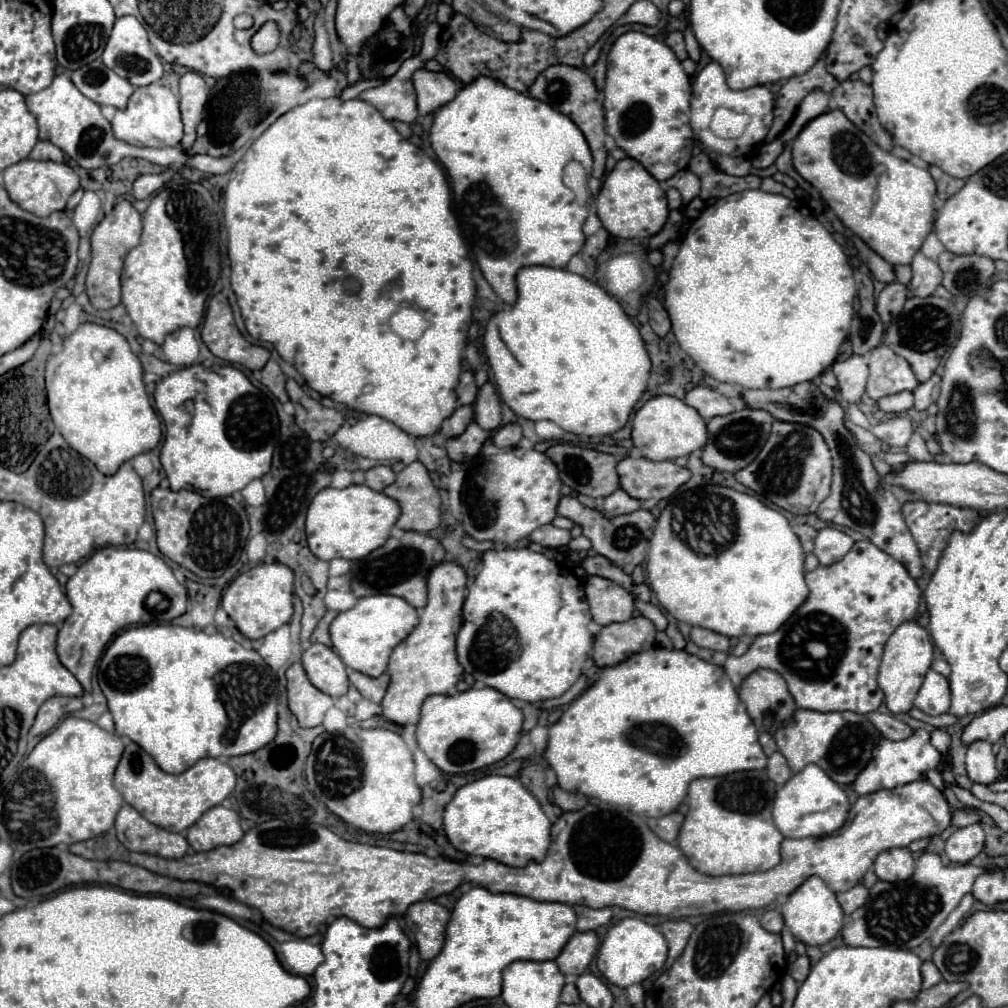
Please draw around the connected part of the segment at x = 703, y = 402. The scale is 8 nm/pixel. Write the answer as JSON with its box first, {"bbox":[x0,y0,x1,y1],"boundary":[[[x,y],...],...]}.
{"bbox":[684,386,736,420],"boundary":[[[696,386],[696,388],[692,388],[686,394],[684,402],[688,406],[696,408],[704,420],[712,420],[716,416],[724,416],[724,414],[730,414],[730,412],[736,410],[736,406],[734,406],[734,402],[730,398],[722,396],[720,392],[716,392],[710,386]]]}

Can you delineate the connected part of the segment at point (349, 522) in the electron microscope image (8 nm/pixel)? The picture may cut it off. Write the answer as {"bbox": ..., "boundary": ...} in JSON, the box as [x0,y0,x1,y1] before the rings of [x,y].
{"bbox":[306,484,400,560],"boundary":[[[366,484],[348,486],[344,490],[324,488],[316,494],[308,508],[306,516],[308,546],[312,554],[320,560],[334,558],[360,560],[388,540],[390,530],[396,524],[398,516],[400,516],[398,502],[382,492],[368,488]]]}

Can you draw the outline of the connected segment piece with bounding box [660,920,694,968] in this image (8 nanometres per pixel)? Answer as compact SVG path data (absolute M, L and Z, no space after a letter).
M668 920L660 926L666 942L668 942L668 960L666 968L672 966L672 962L684 952L684 946L688 944L688 938L694 930L694 926L688 920Z

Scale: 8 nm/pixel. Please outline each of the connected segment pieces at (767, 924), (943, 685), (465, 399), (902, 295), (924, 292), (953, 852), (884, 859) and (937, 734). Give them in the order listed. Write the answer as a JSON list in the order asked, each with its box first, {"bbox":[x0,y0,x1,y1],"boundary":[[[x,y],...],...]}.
[{"bbox":[760,910,784,934],"boundary":[[[768,910],[768,912],[764,912],[760,922],[762,922],[762,926],[764,926],[768,932],[774,932],[774,934],[778,934],[778,932],[782,930],[782,926],[784,926],[782,916],[780,916],[778,910]]]},{"bbox":[914,670,950,716],"boundary":[[[928,670],[924,684],[918,690],[918,696],[914,700],[914,706],[930,716],[938,716],[938,714],[948,712],[948,708],[950,708],[948,680],[942,674]]]},{"bbox":[456,370,478,404],"boundary":[[[470,370],[462,372],[460,376],[460,382],[458,382],[458,388],[456,388],[456,394],[458,394],[458,404],[472,404],[474,398],[476,398],[476,392],[478,392],[478,386],[474,384],[474,374]]]},{"bbox":[876,282,908,324],"boundary":[[[892,282],[880,292],[878,302],[876,302],[876,310],[878,310],[884,324],[892,322],[900,314],[906,298],[908,298],[908,290],[900,282]]]},{"bbox":[908,252,942,296],"boundary":[[[918,252],[912,260],[912,280],[908,284],[908,290],[912,292],[912,296],[932,296],[932,292],[940,286],[942,282],[942,270],[936,264],[936,260],[926,258],[922,252]]]},{"bbox":[946,824,984,864],"boundary":[[[972,824],[956,830],[946,840],[946,856],[952,864],[966,864],[976,854],[982,852],[982,846],[984,846],[984,830],[980,828],[980,824]]]},{"bbox":[874,848,914,882],"boundary":[[[894,848],[882,852],[874,862],[874,872],[886,882],[904,882],[912,876],[914,858],[908,848]]]},{"bbox":[930,730,950,754],"boundary":[[[932,730],[932,734],[930,734],[930,744],[940,752],[940,754],[944,754],[944,752],[948,752],[948,748],[950,748],[950,734],[946,732],[946,730]]]}]

